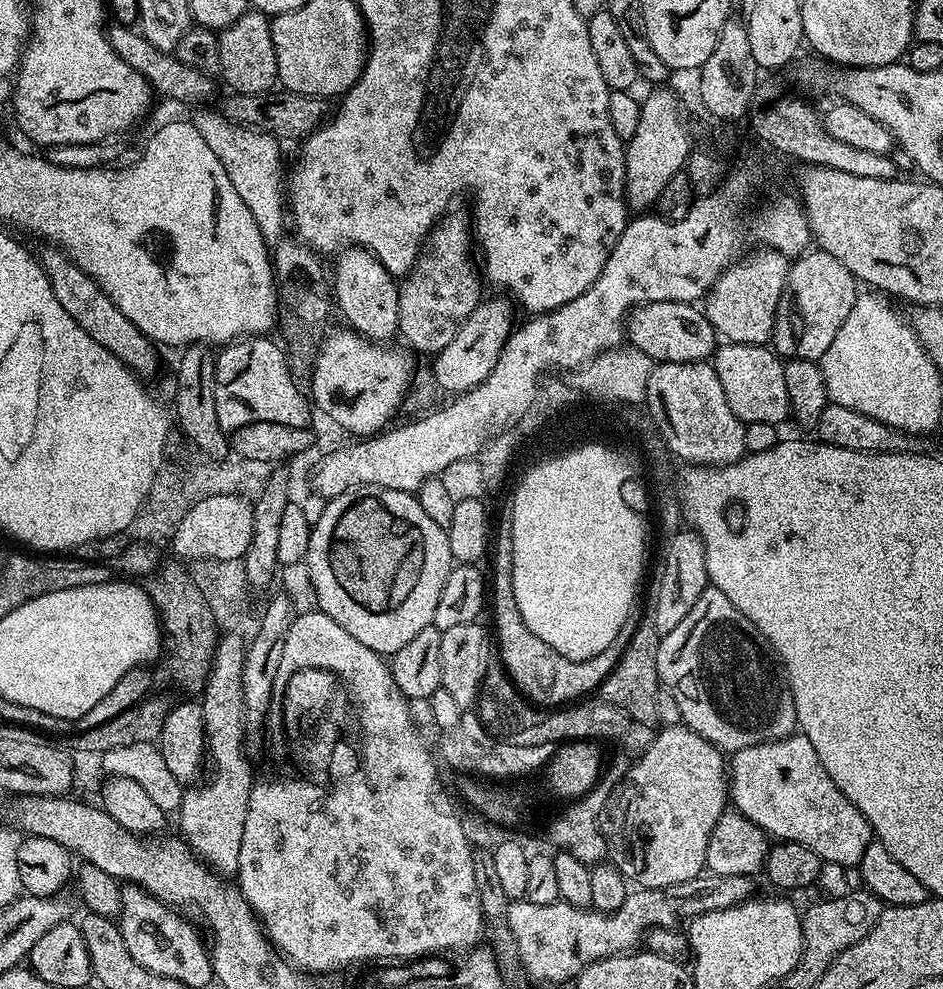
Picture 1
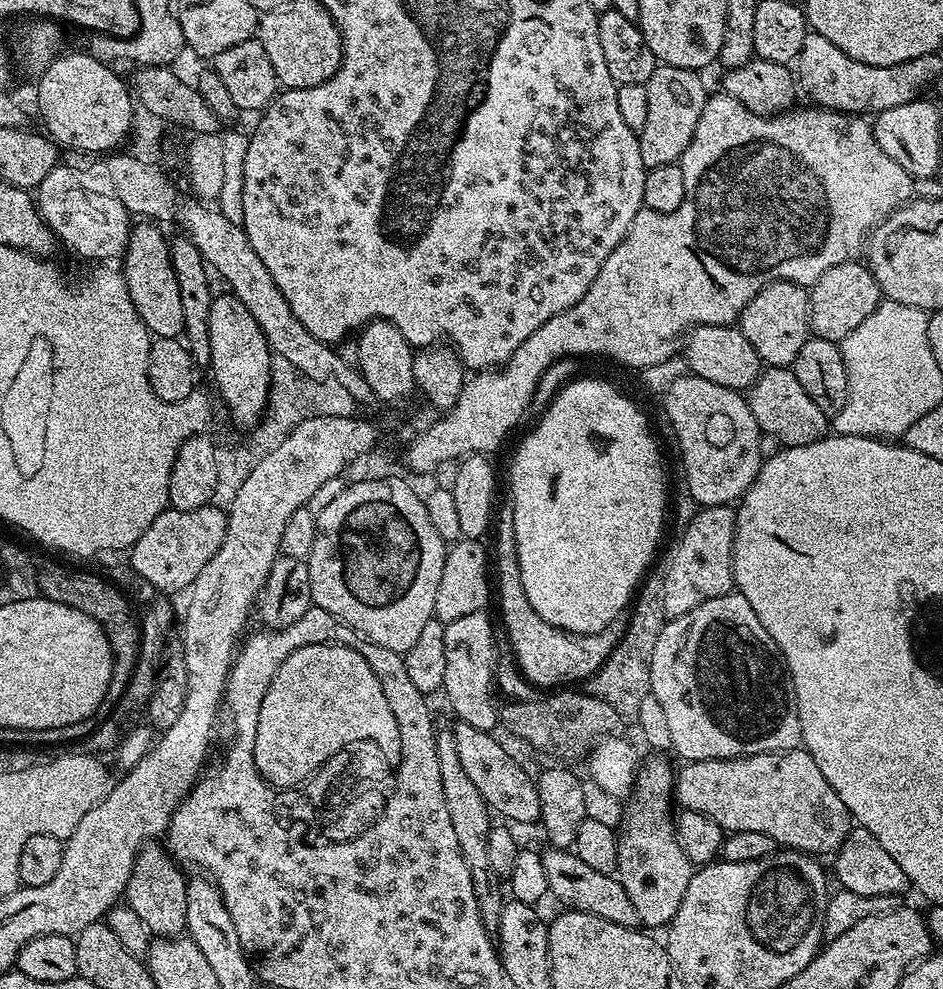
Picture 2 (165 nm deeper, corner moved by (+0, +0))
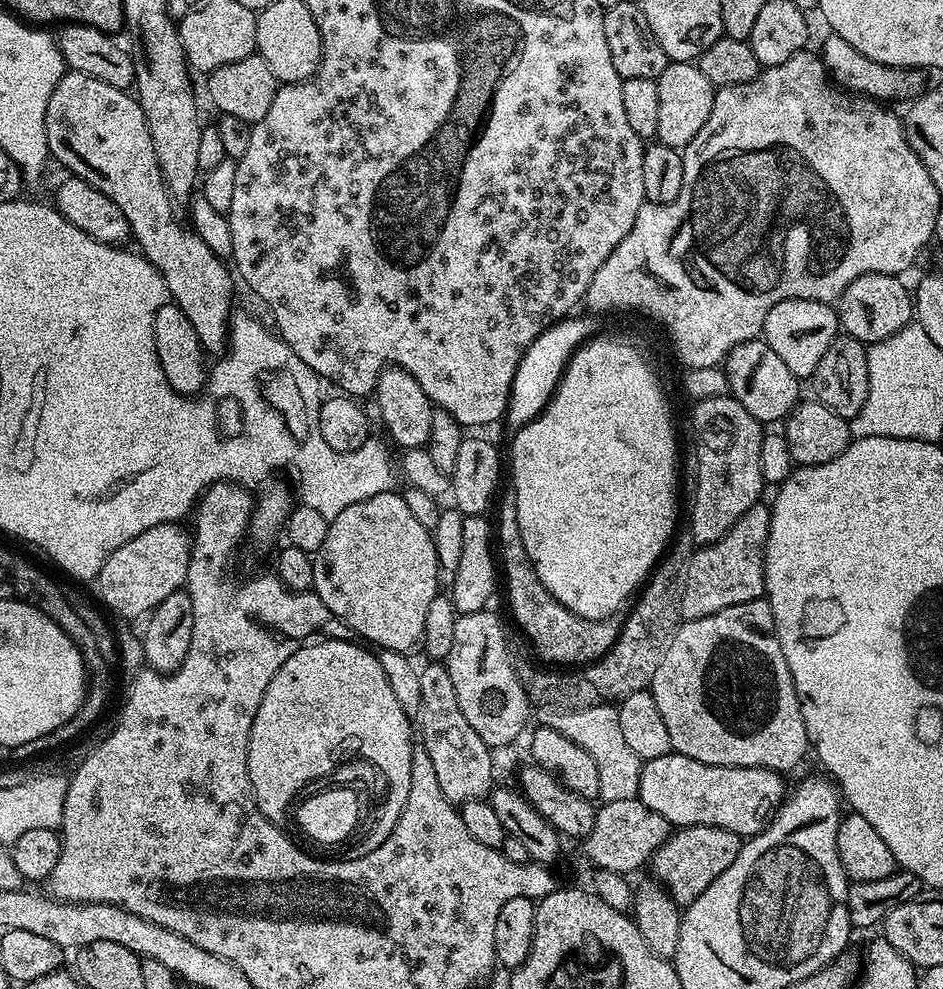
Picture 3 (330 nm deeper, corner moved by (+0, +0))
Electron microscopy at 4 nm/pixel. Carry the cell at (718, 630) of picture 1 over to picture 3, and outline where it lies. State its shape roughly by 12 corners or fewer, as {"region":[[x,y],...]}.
{"region":[[767,599],[671,633],[672,751],[787,773],[806,722]]}

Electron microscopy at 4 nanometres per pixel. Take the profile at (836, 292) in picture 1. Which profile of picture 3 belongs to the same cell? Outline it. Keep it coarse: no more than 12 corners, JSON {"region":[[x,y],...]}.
{"region":[[900,276],[854,278],[838,301],[841,329],[867,346],[913,323]]}

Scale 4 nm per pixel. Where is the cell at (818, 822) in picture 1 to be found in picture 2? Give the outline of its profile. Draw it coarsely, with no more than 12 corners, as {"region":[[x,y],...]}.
{"region":[[803,747],[679,769],[679,807],[824,858],[852,816]]}

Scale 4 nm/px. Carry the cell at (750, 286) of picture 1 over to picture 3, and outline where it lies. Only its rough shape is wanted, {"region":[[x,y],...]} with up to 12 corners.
{"region":[[783,300],[762,339],[810,378],[840,331],[823,300]]}

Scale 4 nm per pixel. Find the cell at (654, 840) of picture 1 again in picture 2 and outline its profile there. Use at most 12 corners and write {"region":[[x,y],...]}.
{"region":[[639,769],[616,837],[643,927],[672,923],[694,865],[676,837],[677,773]]}

